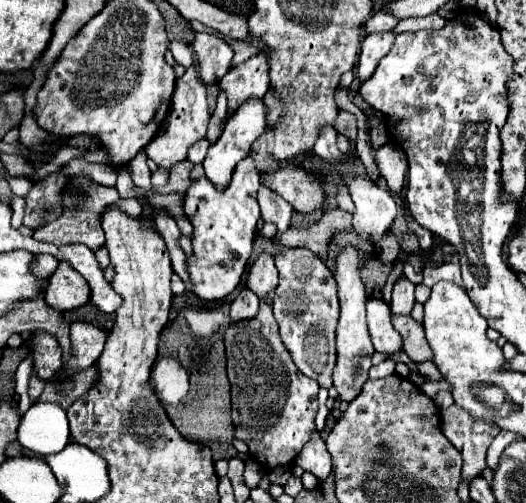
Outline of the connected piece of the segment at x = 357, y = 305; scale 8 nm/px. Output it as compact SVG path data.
M343 246L337 254L337 266L335 266L335 280L339 286L339 304L341 304L341 318L337 326L337 364L333 370L333 386L339 392L339 398L345 402L355 400L363 384L369 380L369 368L371 368L371 356L373 356L373 344L367 332L365 322L365 284L361 284L359 278L359 264L361 264L361 252L357 246Z

